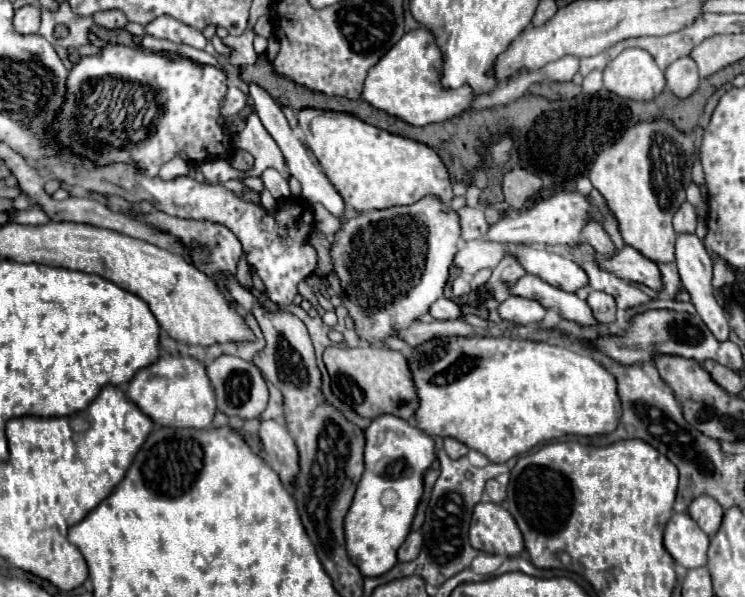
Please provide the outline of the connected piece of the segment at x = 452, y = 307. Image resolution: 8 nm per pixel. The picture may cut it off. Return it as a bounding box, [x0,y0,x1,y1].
[429,298,463,320]

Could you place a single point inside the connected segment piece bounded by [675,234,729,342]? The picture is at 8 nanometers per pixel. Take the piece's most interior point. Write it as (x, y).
(695, 268)

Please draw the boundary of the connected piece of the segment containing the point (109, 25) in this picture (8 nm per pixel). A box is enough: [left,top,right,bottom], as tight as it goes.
[93,10,127,30]

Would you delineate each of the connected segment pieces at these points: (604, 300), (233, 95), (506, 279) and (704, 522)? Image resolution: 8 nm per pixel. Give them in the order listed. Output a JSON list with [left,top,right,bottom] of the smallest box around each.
[[587,292,617,324],[219,84,245,116],[487,254,525,302],[689,496,725,536]]

